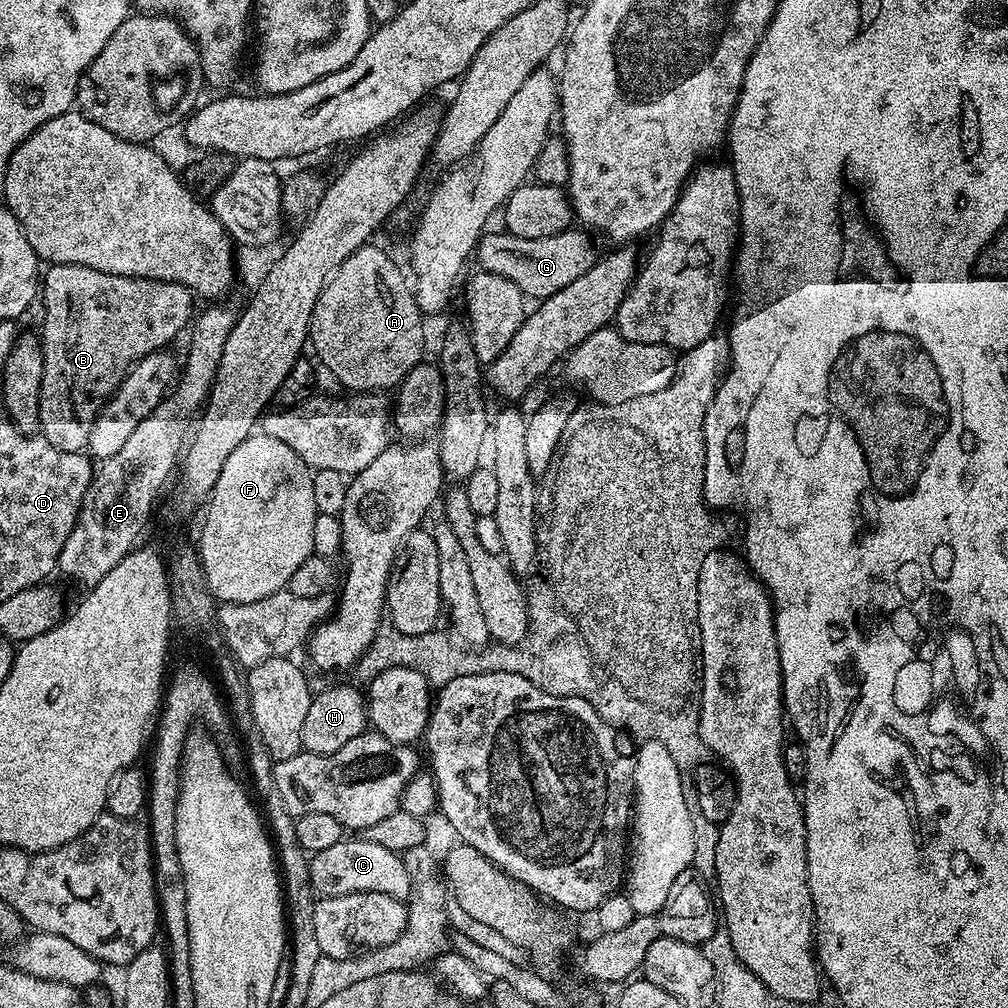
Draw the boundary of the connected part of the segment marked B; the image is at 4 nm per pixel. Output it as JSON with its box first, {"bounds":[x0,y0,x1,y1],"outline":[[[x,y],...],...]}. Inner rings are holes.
{"bounds":[39,264,194,452],"outline":[[[53,264],[42,276],[42,304],[44,300],[44,369],[42,370],[42,394],[40,395],[40,431],[39,435],[63,452],[84,452],[88,447],[90,430],[94,426],[96,416],[104,407],[109,396],[115,392],[116,387],[124,381],[129,368],[153,350],[164,350],[169,347],[168,343],[179,334],[180,331],[189,327],[193,319],[192,300],[194,296],[185,285],[173,284],[167,280],[145,280],[138,276],[119,276],[118,274],[102,274],[102,270],[90,270],[86,266],[77,264]]]}

